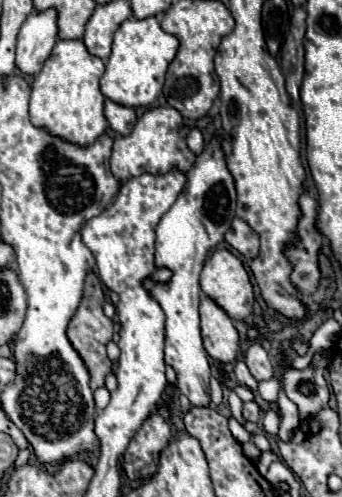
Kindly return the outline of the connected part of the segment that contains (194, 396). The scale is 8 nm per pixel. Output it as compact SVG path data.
M218 129L216 137L210 145L196 157L192 169L186 173L186 187L162 215L156 227L156 253L154 265L166 267L172 271L166 283L158 283L154 279L144 279L146 291L150 297L158 301L162 311L166 313L166 333L164 333L164 361L176 371L176 387L184 393L192 405L206 407L210 405L210 361L202 347L200 335L200 283L198 275L202 271L202 263L210 249L214 249L222 239L230 221L236 217L236 189L234 179L226 167L224 153L220 149L222 129Z

